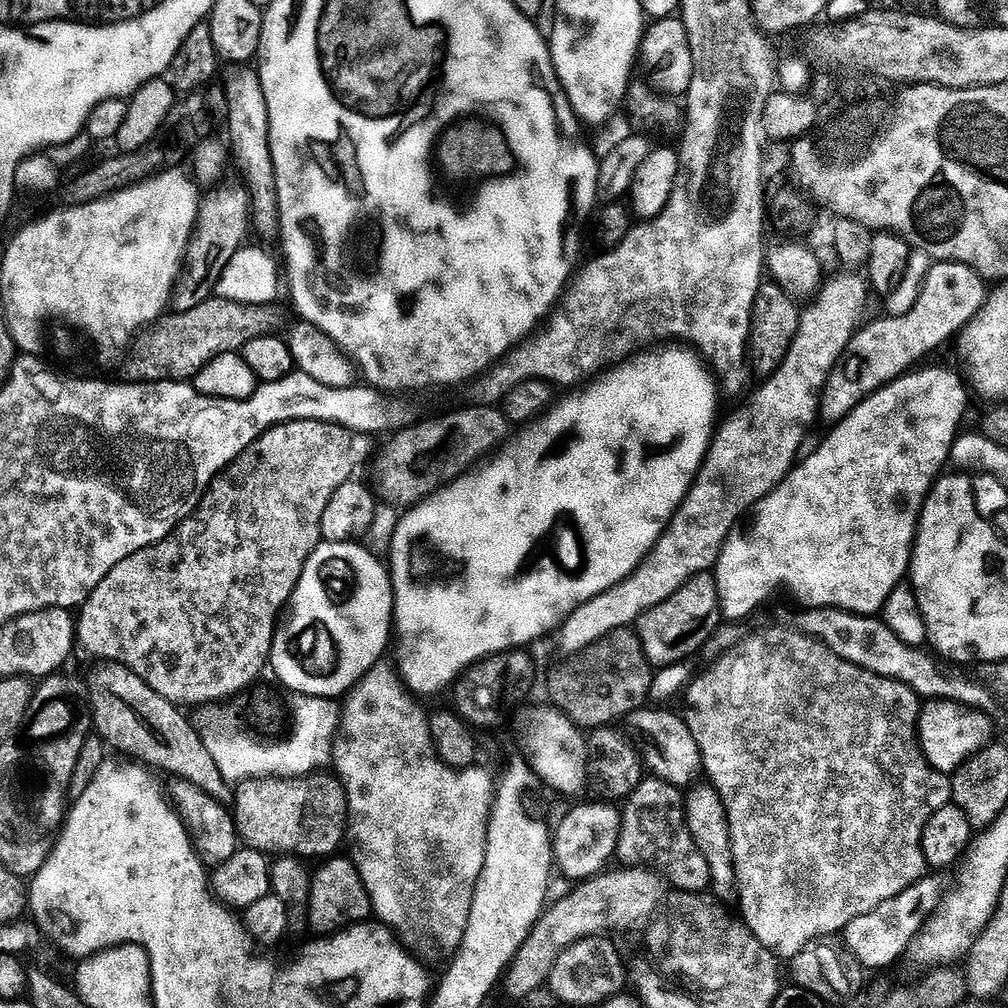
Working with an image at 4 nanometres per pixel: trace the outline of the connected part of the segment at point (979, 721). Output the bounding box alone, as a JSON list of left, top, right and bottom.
[918,699,993,774]

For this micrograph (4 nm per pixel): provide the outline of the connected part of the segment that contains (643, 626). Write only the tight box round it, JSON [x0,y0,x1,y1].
[634,571,722,670]

